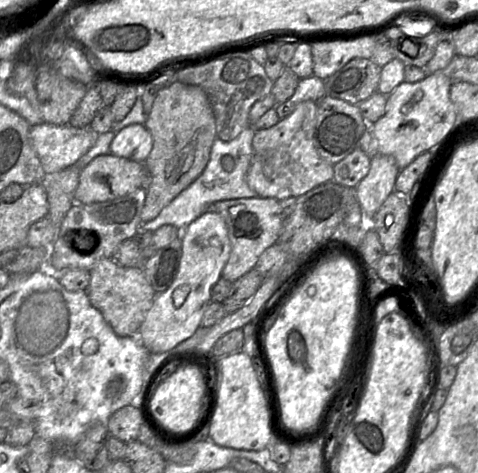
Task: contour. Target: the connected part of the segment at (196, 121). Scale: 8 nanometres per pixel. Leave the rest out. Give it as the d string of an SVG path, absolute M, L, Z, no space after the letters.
M181 82L172 83L158 92L145 126L153 138L152 151L144 162L152 175L152 182L147 189L141 212L142 223L155 219L164 207L200 176L209 161L211 147L217 137L215 117L207 93L198 86Z

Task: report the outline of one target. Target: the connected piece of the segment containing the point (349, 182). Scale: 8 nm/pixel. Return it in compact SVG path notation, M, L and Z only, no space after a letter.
M355 148L334 165L333 181L343 186L356 187L368 174L370 164L371 156L360 148Z

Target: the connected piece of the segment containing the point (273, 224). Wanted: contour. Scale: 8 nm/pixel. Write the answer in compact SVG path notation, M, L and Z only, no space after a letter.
M259 195L217 201L207 206L206 212L220 214L227 225L231 251L221 276L232 283L252 270L262 253L277 241L285 219L280 200Z

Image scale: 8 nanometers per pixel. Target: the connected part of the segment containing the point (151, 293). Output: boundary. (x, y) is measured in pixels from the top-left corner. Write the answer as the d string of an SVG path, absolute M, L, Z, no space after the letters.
M103 258L90 269L87 294L92 306L101 312L117 335L138 337L141 324L158 293L146 278L142 266L126 267L113 258Z

